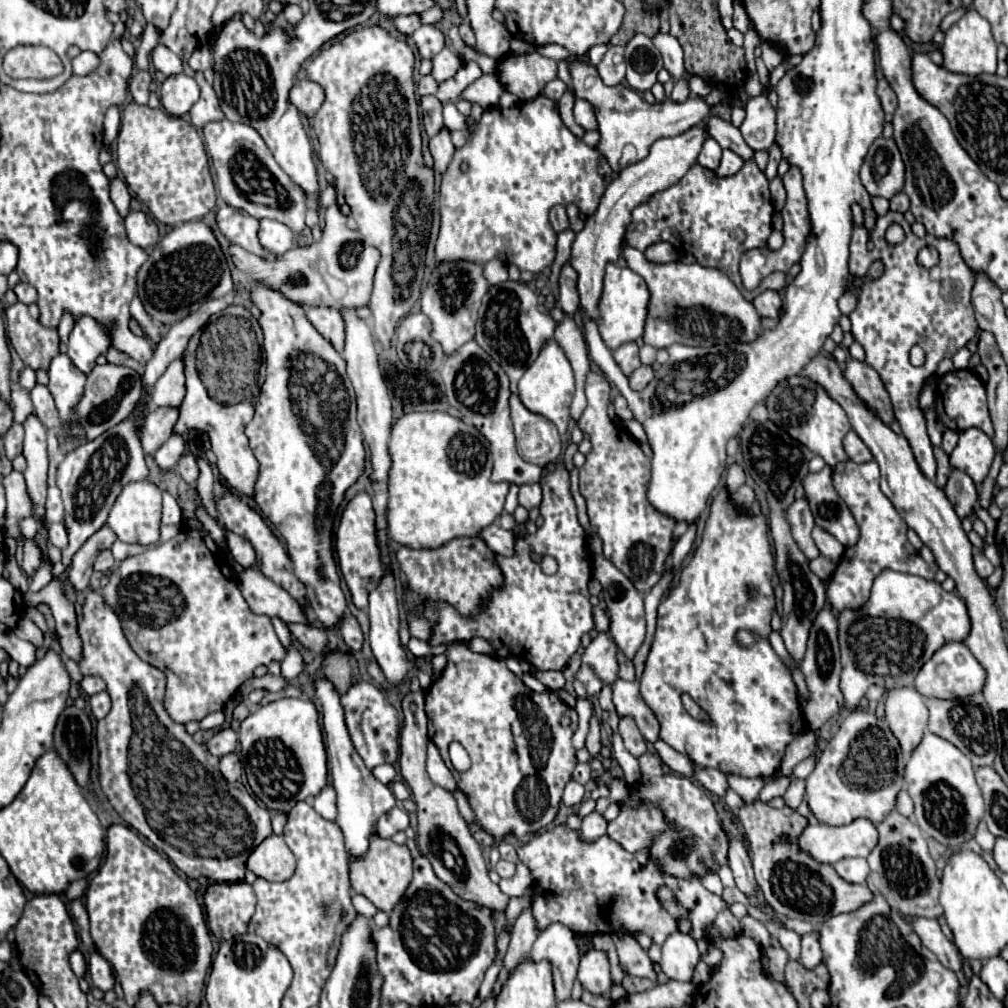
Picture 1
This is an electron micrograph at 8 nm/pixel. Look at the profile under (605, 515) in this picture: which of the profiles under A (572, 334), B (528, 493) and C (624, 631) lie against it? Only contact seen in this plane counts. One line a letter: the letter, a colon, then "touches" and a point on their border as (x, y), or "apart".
A: touches (585, 395)
B: apart
C: touches (623, 574)

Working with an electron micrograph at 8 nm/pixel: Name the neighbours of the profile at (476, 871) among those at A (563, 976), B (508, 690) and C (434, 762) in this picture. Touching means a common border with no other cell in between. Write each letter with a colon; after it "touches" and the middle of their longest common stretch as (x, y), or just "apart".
A: apart
B: touches (426, 716)
C: touches (446, 790)

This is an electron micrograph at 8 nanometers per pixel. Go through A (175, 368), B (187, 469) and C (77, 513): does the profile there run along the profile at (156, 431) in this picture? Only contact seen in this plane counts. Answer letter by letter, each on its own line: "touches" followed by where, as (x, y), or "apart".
A: touches (165, 406)
B: apart
C: touches (138, 434)

